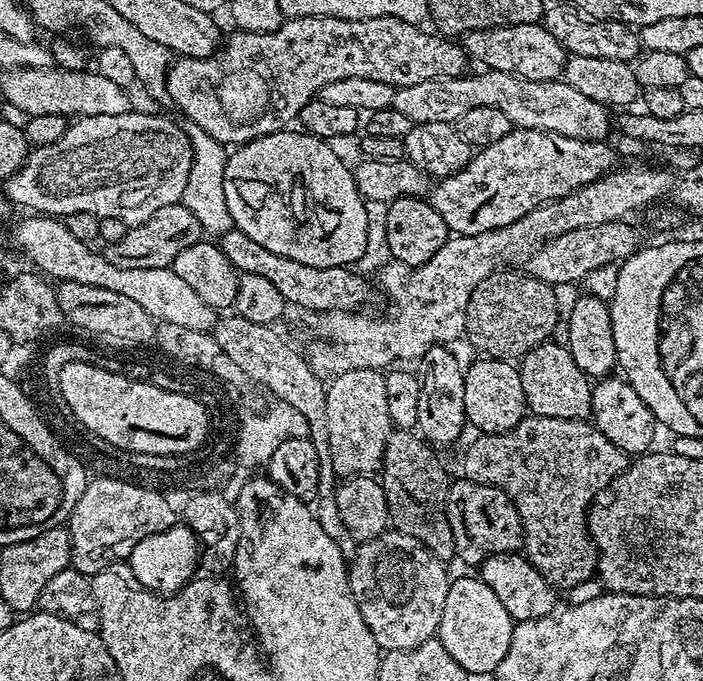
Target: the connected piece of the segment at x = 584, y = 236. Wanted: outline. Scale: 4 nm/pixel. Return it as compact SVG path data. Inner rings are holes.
M624 220L614 222L602 222L602 226L586 226L582 230L570 230L570 234L562 234L553 240L547 240L542 247L536 249L526 260L526 271L529 276L538 278L542 282L553 286L560 284L572 284L575 280L584 280L591 272L596 272L599 268L604 268L607 264L619 265L628 259L633 252L637 251L636 232Z

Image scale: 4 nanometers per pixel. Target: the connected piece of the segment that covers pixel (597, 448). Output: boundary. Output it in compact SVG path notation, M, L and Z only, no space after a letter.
M525 415L522 422L518 422L518 426L514 426L505 432L489 432L480 434L475 437L477 440L469 446L464 452L464 472L465 477L471 478L478 484L492 484L495 488L503 490L507 496L514 502L514 506L518 510L518 518L524 527L524 542L522 545L523 555L527 556L528 561L538 570L538 574L542 574L542 578L546 578L546 582L550 582L553 588L557 590L567 590L578 586L578 582L593 579L597 575L596 570L596 544L592 540L592 536L588 532L587 515L588 509L592 507L595 499L599 496L600 491L611 484L615 476L621 476L624 469L630 463L628 453L618 450L618 446L614 446L614 442L610 442L610 438L606 438L606 434L602 434L596 428L596 425L588 420L567 420L566 418L546 418L545 416Z

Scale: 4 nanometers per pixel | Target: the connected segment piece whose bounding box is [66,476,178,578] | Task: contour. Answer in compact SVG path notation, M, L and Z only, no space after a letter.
M104 476L89 479L66 525L72 539L71 567L91 578L102 567L100 556L109 552L112 556L120 556L116 558L127 557L132 547L142 542L142 538L150 538L150 534L173 528L178 516L175 506L166 497L163 491L139 488L123 480Z

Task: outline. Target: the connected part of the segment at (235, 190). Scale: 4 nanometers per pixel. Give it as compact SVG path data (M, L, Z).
M303 130L292 131L275 132L269 136L252 140L248 144L239 145L229 155L226 162L226 174L222 182L222 190L226 190L226 210L230 210L230 218L235 231L254 238L254 242L259 242L261 246L266 246L266 250L274 250L274 254L282 254L282 258L294 258L294 262L306 262L306 266L343 268L355 265L352 263L355 260L362 259L364 251L368 248L368 211L370 211L370 208L364 197L360 195L353 169L344 165L343 158L332 149L335 147L329 141L320 140L316 136L310 136Z

